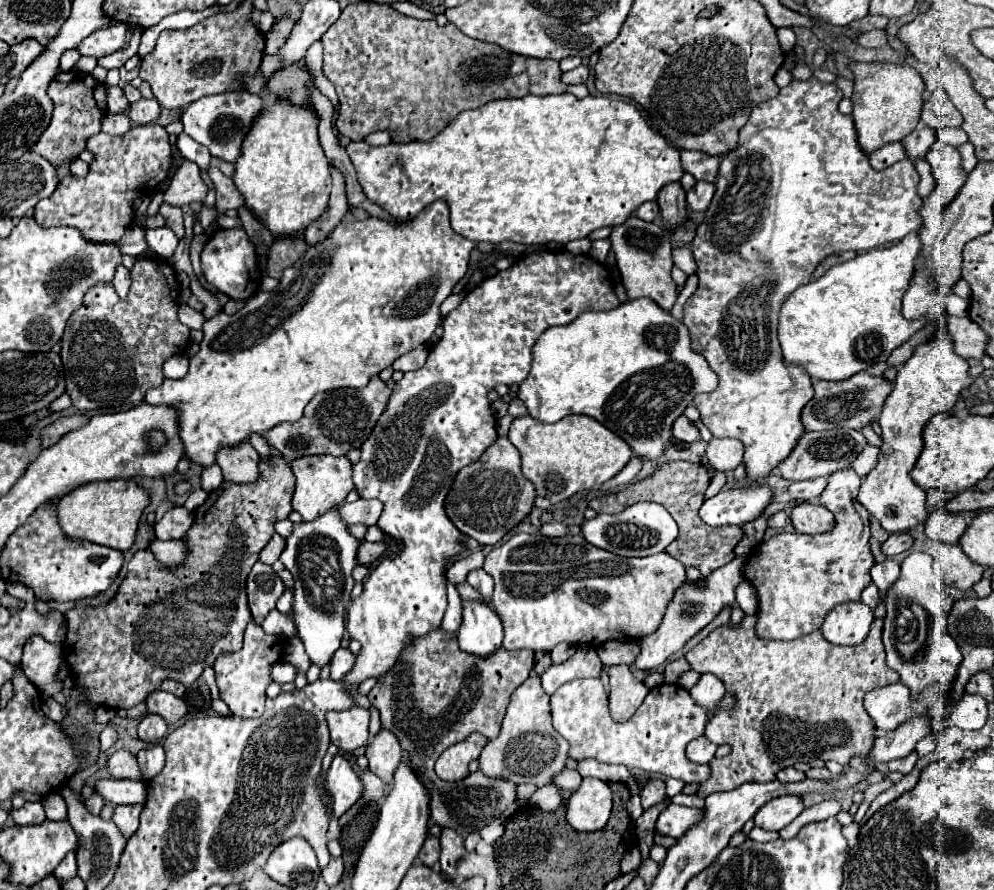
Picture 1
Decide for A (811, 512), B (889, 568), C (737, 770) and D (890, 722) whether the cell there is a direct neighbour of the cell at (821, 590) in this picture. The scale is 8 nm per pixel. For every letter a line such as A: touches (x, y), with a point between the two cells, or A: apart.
A: touches (824, 532)
B: touches (870, 574)
C: touches (778, 639)
D: apart

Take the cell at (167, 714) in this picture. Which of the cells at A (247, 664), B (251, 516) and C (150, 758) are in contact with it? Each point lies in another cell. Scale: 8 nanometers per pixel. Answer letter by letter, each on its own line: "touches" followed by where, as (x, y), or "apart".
A: apart
B: touches (150, 694)
C: apart

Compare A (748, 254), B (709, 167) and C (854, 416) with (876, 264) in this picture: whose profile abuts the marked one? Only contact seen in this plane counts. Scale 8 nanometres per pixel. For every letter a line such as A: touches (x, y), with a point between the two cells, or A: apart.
A: touches (778, 338)
B: apart
C: touches (839, 380)

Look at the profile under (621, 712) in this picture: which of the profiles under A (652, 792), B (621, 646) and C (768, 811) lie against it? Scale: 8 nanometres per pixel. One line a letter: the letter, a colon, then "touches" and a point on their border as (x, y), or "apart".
A: apart
B: touches (620, 663)
C: apart

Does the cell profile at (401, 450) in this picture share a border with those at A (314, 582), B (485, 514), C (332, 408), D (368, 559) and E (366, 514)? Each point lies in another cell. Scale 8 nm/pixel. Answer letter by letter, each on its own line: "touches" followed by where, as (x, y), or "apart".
A: touches (346, 614)
B: touches (452, 484)
C: touches (378, 419)
D: touches (380, 560)
E: touches (379, 502)

